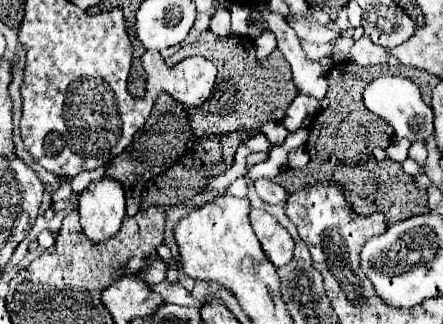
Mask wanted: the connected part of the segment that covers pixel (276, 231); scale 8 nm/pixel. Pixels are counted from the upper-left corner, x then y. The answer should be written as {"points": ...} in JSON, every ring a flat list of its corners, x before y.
{"points":[[252,210,250,220,252,220,252,228,258,240,262,242,262,248,268,260,278,268,290,262,292,252,294,252,294,240,288,234,288,230,264,210]]}

